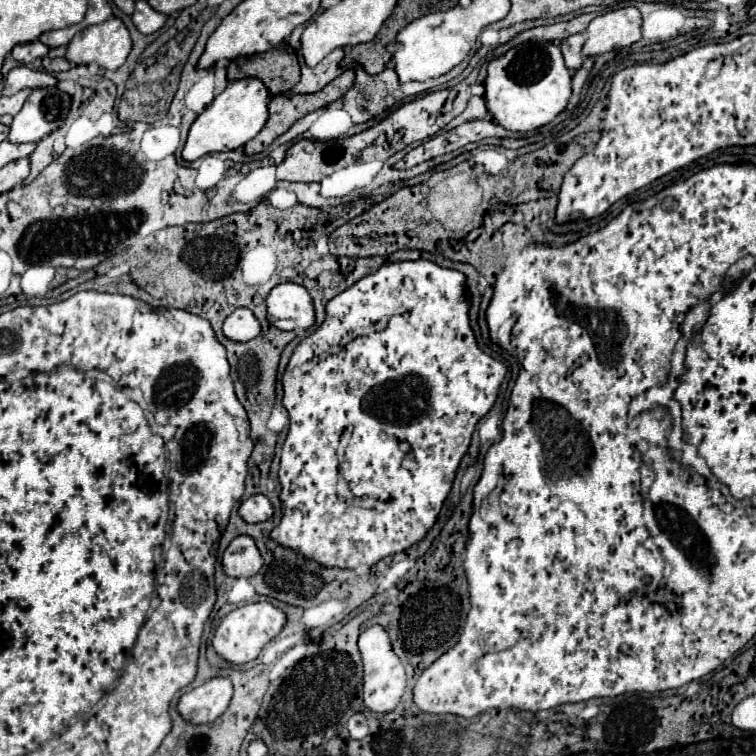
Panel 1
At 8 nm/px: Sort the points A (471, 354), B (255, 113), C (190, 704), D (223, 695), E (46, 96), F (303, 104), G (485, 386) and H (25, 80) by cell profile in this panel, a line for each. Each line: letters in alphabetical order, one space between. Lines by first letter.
A G
B
C D
E
F
H

